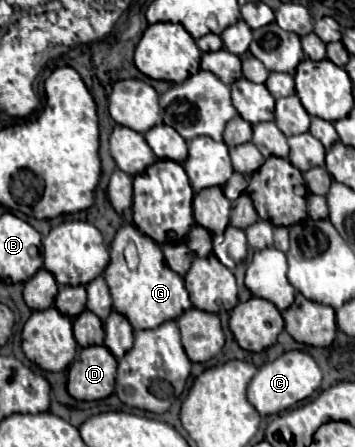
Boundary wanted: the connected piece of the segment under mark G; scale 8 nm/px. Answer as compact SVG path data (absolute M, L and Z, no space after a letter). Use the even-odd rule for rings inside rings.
M124 224L116 232L112 246L110 246L110 264L104 270L104 280L110 286L114 310L124 314L134 330L156 328L166 320L180 318L184 310L192 308L192 302L184 288L184 280L176 272L168 270L160 246L152 242L150 238L144 238L144 234L140 234L140 230L136 230L134 224ZM128 242L134 242L138 248L140 264L136 270L128 270L124 256L122 256Z

